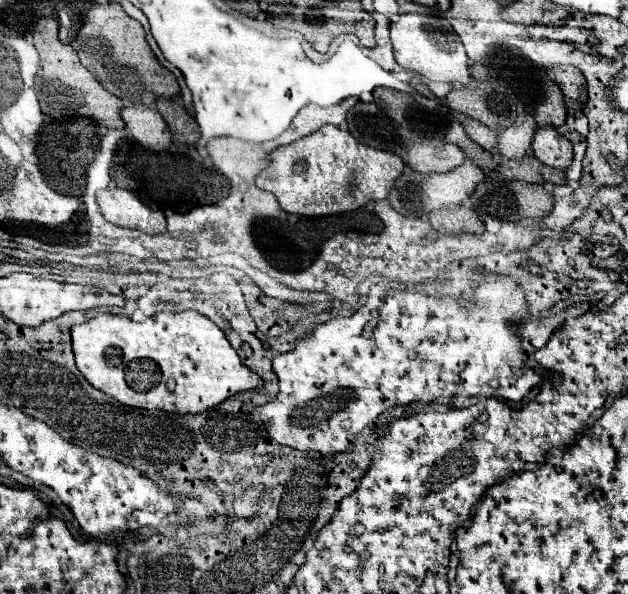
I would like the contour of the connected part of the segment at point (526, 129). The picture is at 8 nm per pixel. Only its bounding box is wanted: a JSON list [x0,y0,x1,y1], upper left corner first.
[499,115,537,159]

